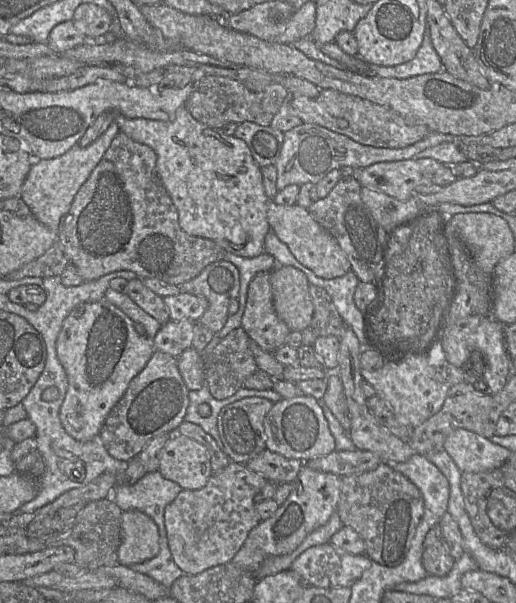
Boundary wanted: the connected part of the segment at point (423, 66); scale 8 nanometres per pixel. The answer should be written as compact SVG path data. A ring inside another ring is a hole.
M426 24L421 46L411 60L394 66L368 65L365 74L383 78L406 79L422 74L437 73L442 70L443 64L432 45Z

